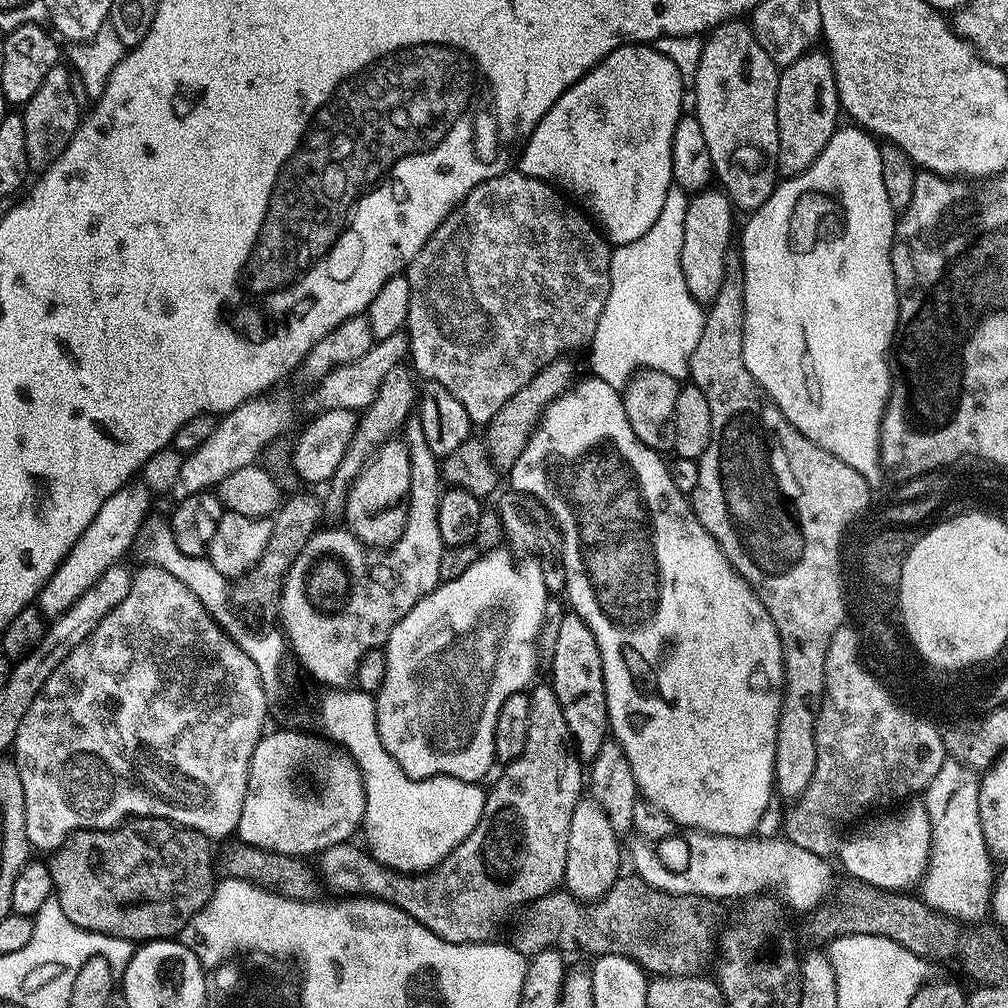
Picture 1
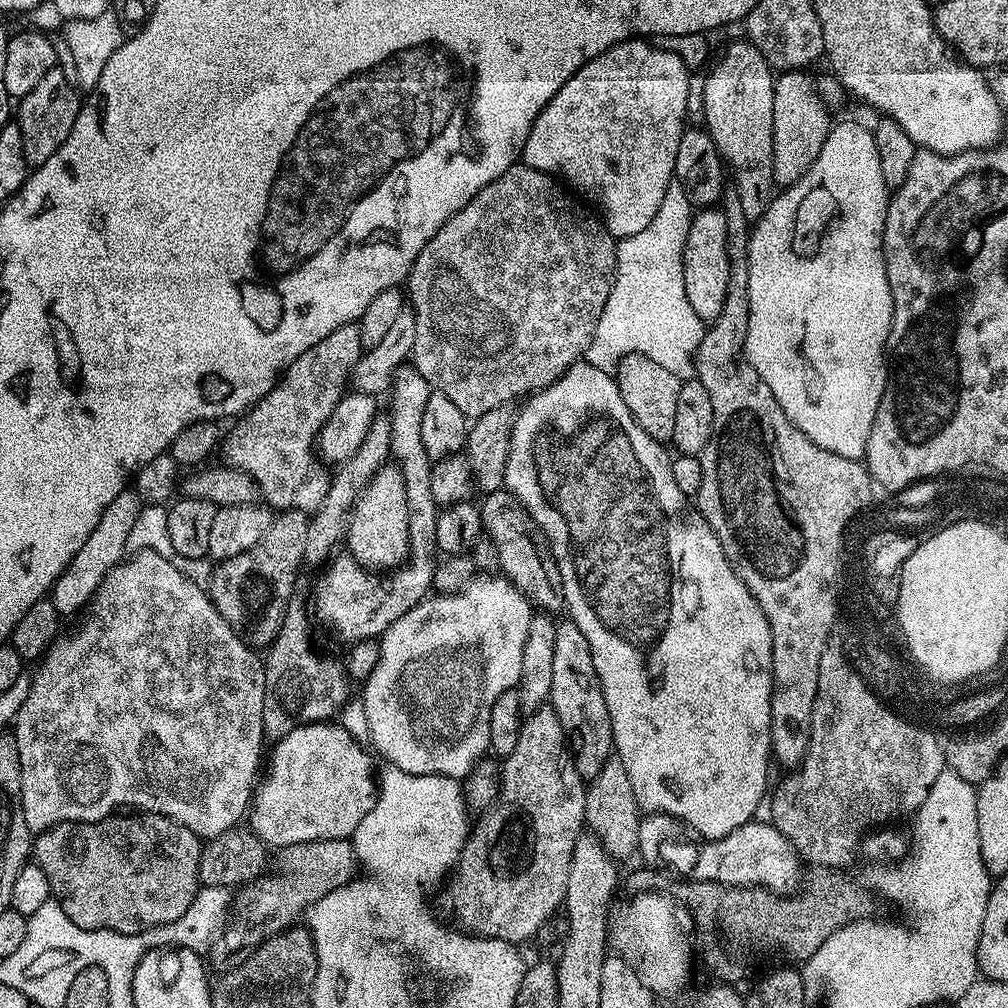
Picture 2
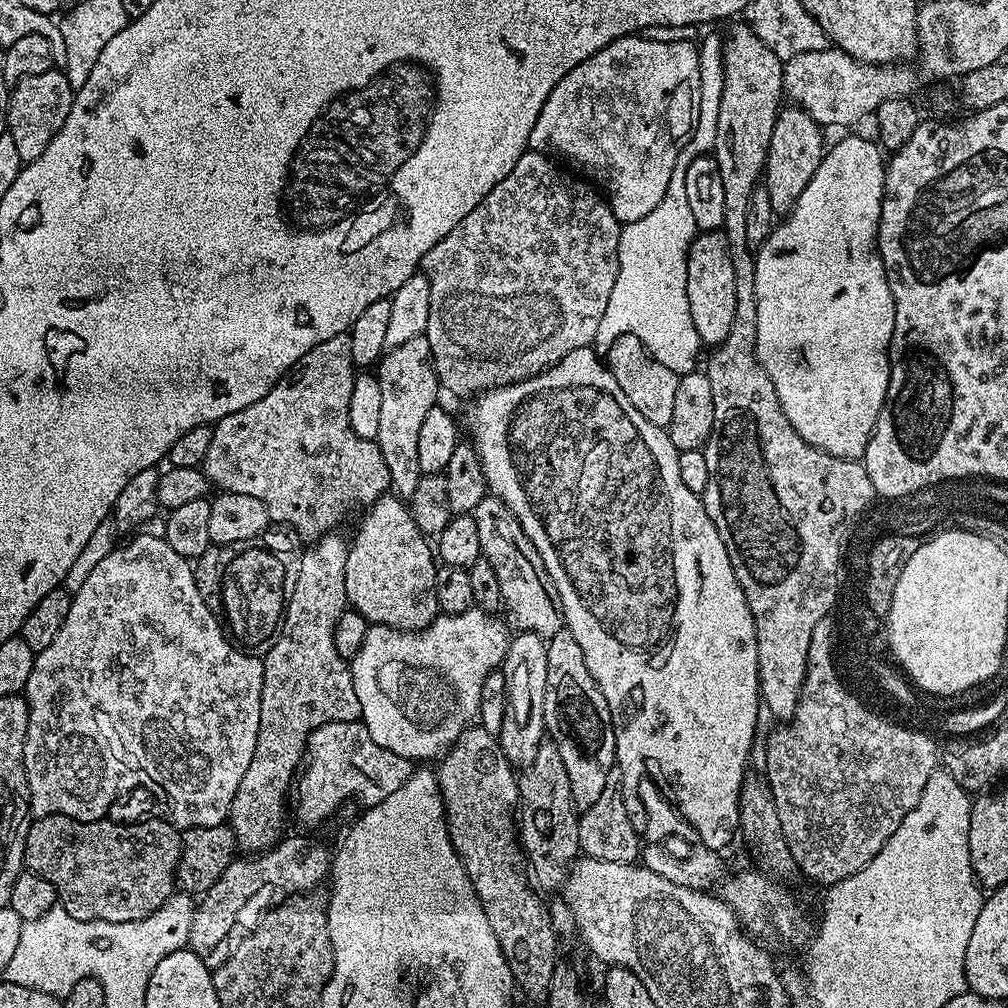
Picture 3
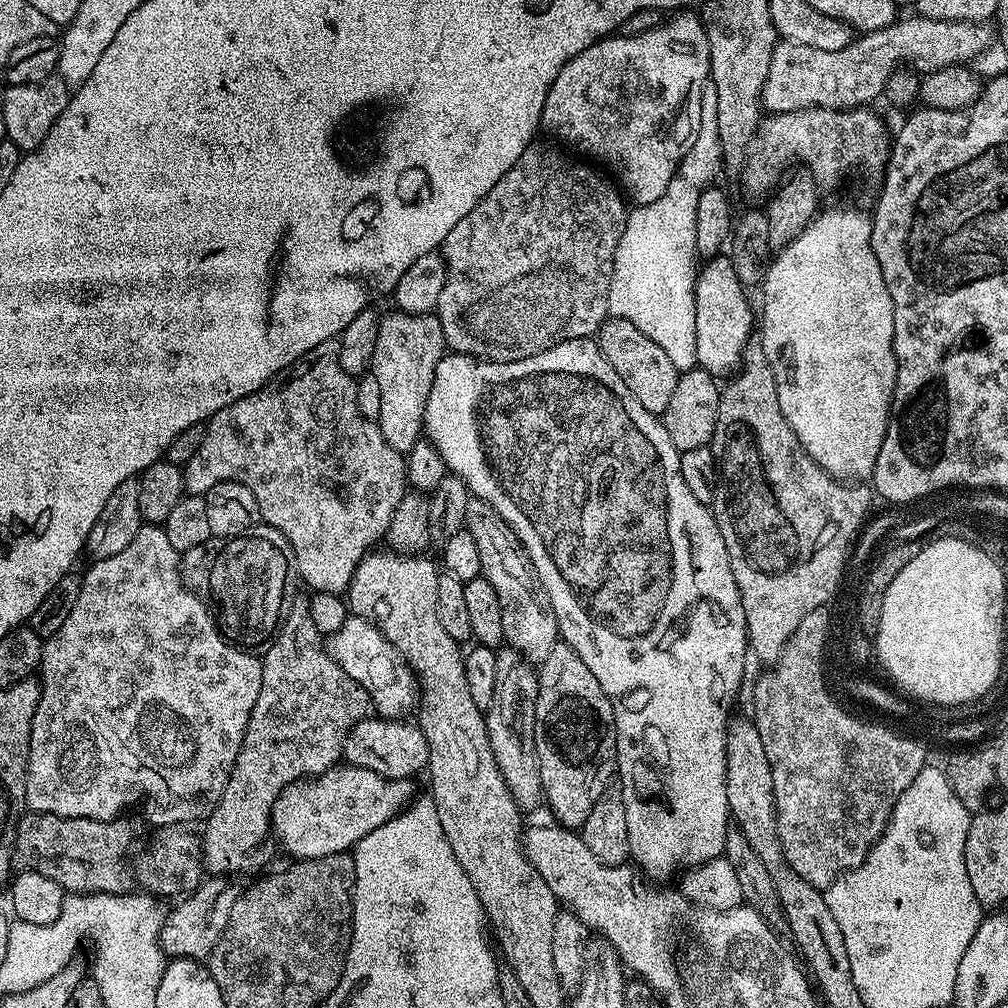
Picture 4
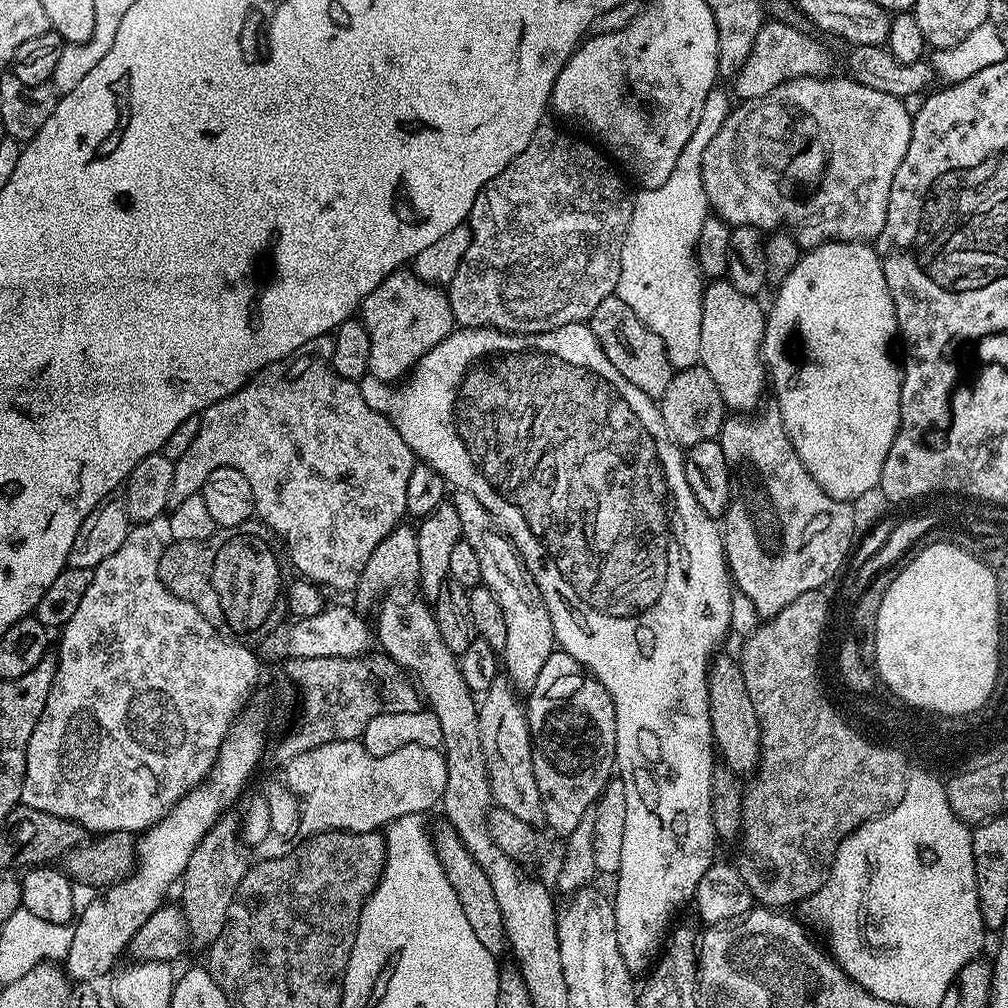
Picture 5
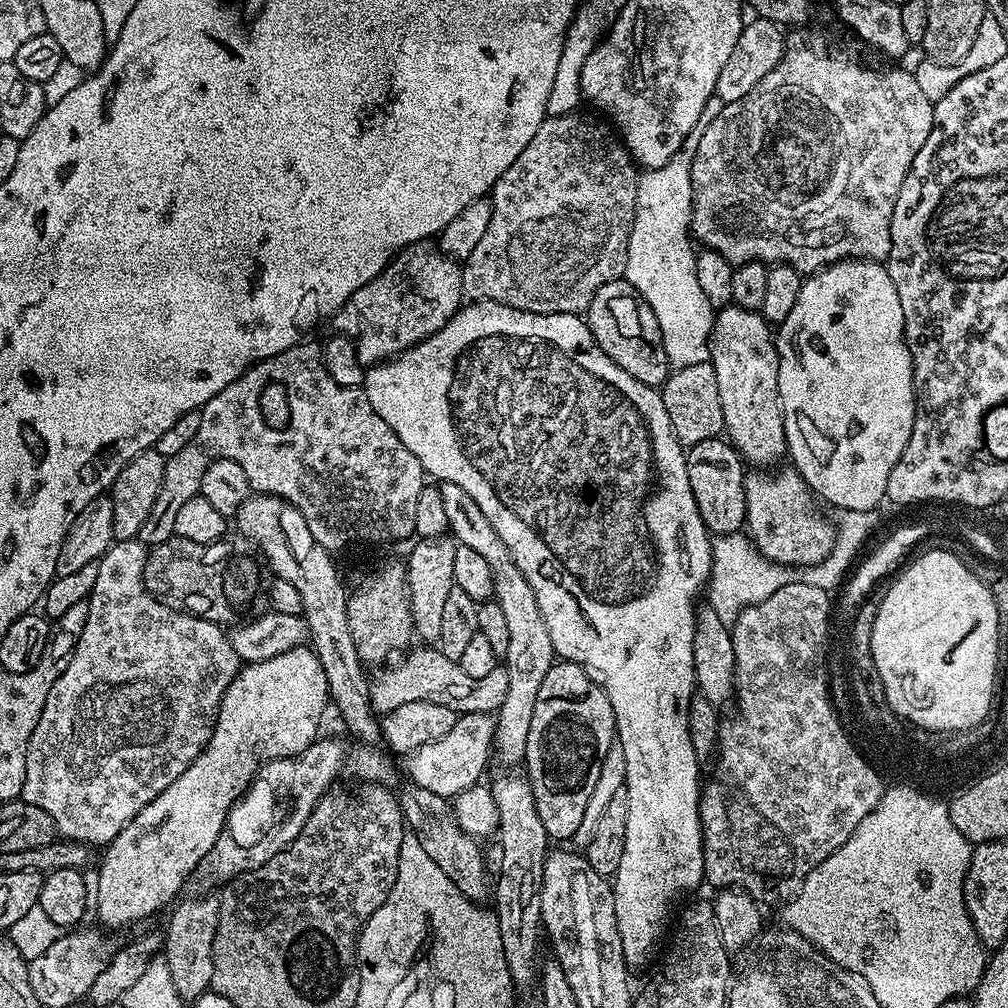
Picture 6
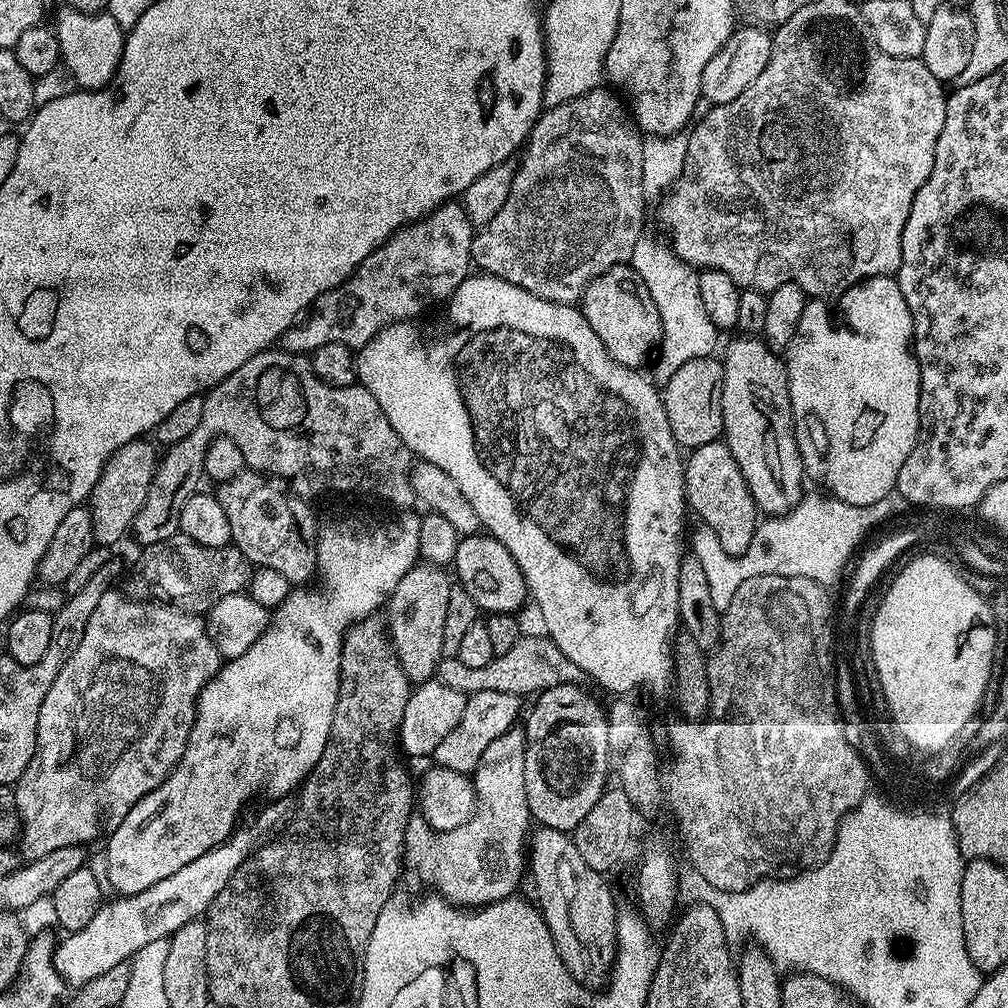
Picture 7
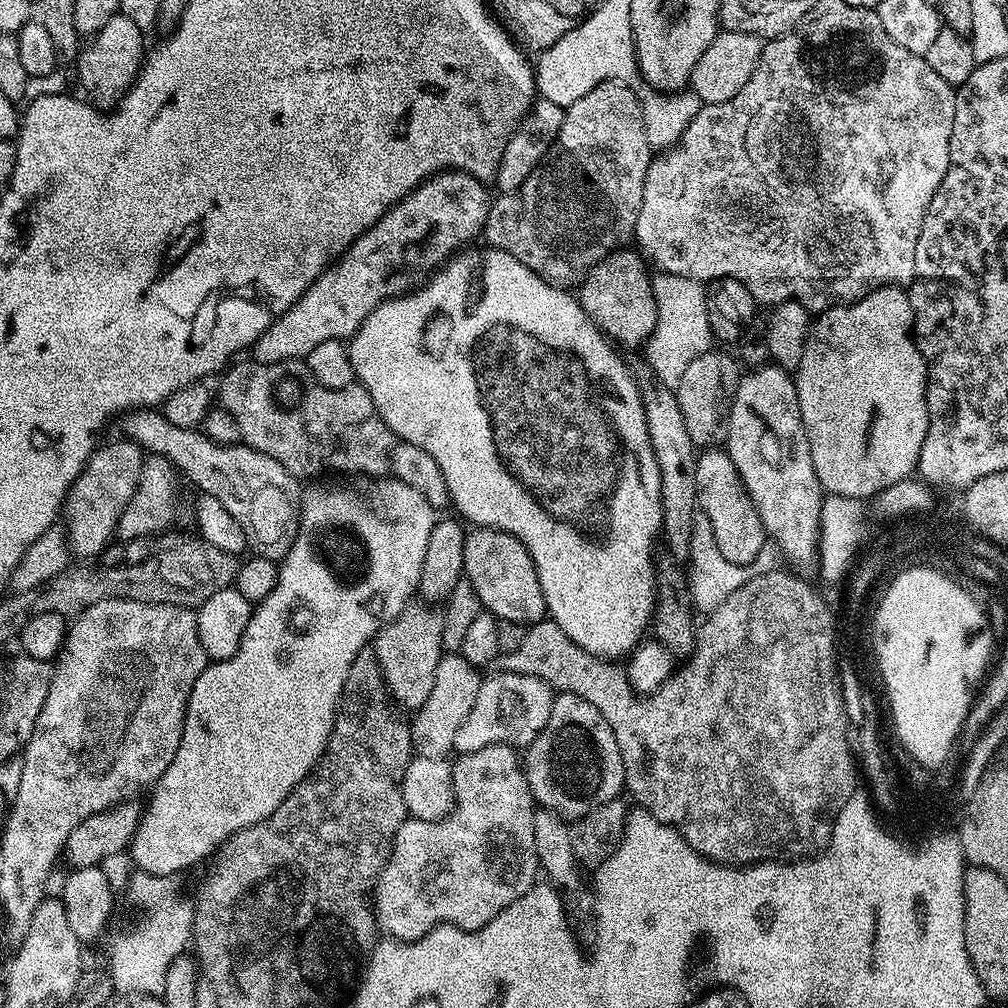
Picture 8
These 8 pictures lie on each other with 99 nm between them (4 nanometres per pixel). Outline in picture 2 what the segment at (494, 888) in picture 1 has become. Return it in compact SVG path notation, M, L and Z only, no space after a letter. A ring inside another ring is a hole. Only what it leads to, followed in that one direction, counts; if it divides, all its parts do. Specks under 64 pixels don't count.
M543 706L538 710L527 713L523 717L520 733L518 734L518 746L514 746L512 753L503 757L498 779L500 781L500 793L497 794L496 799L487 808L479 813L480 821L477 824L475 821L471 825L468 839L464 841L464 849L462 849L459 858L456 860L456 867L452 869L446 883L439 889L439 892L441 891L440 904L457 920L455 923L463 931L474 936L489 936L513 946L520 946L523 940L530 939L551 918L556 907L559 909L563 905L564 895L566 894L566 881L570 878L570 858L574 858L574 846L586 828L584 819L586 780L585 777L578 774L576 763L572 761L572 749L568 747L568 740L564 737L564 731L562 730L562 722L558 722L558 714L553 708ZM351 839L302 842L301 844L279 849L277 856L280 857L277 860L275 857L274 860L276 872L269 871L257 878L257 880L248 881L237 891L240 892L237 896L235 893L234 912L237 912L244 920L238 921L237 924L229 923L212 941L210 957L212 956L212 964L217 968L217 973L223 974L233 967L234 959L232 960L232 956L236 956L235 958L243 957L249 950L258 947L263 940L267 940L269 936L295 925L299 921L296 919L299 916L301 919L308 909L318 902L318 898L326 898L326 894L330 894L330 890L338 890L349 884L351 880L357 879L358 876L358 861L356 852L352 848Z

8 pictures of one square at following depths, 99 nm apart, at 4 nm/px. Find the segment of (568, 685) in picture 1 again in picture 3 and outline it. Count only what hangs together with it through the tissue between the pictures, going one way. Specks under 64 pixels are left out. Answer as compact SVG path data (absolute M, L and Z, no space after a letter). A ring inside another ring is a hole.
M561 630L546 642L546 710L544 711L544 730L547 739L558 750L562 757L562 766L566 766L566 778L570 778L570 794L574 798L577 809L583 810L594 806L602 790L606 790L606 778L610 770L616 767L616 739L610 706L606 706L606 698L602 698L602 690L598 690L598 682L586 670L586 658L582 658L582 646L578 646L574 634Z

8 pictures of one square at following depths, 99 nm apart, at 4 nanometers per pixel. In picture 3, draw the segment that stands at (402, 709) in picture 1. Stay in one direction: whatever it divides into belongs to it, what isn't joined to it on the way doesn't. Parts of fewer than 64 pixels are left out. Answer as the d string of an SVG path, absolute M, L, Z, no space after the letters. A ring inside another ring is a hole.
M473 606L462 614L441 614L430 627L419 630L369 624L366 638L350 667L362 723L370 730L370 738L378 746L413 762L435 761L443 756L479 717L482 682L503 665L510 628L501 617L500 620L491 611Z

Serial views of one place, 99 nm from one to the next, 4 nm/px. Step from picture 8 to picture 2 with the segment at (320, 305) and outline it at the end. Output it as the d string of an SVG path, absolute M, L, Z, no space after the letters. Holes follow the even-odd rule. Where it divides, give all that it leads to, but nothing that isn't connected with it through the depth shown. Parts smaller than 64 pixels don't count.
M405 366L394 374L390 397L392 396L392 412L388 416L390 422L390 446L395 463L400 465L400 473L404 475L404 485L408 491L408 513L410 514L410 546L408 547L408 559L398 568L391 569L387 574L381 574L376 570L363 568L353 556L336 554L327 561L324 573L316 580L316 589L312 592L312 604L314 616L321 620L334 635L340 640L345 640L345 645L351 646L357 640L374 640L383 636L385 630L402 614L406 614L414 606L418 606L433 591L432 579L438 560L436 546L436 531L438 530L438 514L440 508L434 498L434 490L430 486L430 476L434 461L430 454L426 454L426 446L422 446L422 414L426 414L426 402L434 391L431 384L415 366Z

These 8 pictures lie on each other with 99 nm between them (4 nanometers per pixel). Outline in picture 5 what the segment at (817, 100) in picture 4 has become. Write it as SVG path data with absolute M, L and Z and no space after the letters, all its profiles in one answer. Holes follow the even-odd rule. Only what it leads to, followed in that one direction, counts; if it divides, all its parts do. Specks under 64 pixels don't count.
M769 19L758 32L758 38L754 38L754 46L750 50L750 58L735 73L735 95L740 100L753 100L770 94L778 86L782 86L787 80L797 80L803 76L824 76L829 71L832 60L828 52L816 40L811 40L804 32L796 29L797 25L783 20Z

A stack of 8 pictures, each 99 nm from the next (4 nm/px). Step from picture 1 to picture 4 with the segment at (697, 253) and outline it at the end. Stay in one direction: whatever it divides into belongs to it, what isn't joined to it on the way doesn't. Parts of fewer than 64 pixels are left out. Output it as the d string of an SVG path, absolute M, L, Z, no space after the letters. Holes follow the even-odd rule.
M721 254L705 259L696 273L694 290L694 326L698 342L697 365L711 376L728 378L739 369L744 347L754 332L754 308L748 301L746 285L734 271L731 255Z

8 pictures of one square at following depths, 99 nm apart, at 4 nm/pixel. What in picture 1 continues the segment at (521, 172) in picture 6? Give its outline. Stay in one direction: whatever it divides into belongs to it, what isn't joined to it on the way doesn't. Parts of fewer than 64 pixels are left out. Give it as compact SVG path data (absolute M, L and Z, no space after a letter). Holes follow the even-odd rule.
M509 170L482 181L478 186L474 186L474 190L470 190L470 194L466 194L461 204L452 209L449 216L440 223L438 230L434 230L434 234L422 246L422 250L418 250L418 254L406 269L410 282L410 310L406 335L411 367L424 380L433 380L439 382L441 386L446 386L446 390L450 390L450 394L454 394L454 398L462 402L462 410L466 410L473 425L487 426L494 418L494 414L498 414L498 410L502 410L502 406L506 406L506 402L510 402L510 398L514 398L514 394L518 394L518 390L522 390L522 386L526 386L526 382L530 382L530 378L534 378L538 370L542 370L550 362L561 359L571 348L587 345L591 341L598 318L606 306L606 298L610 294L611 261L612 248L602 235L601 229L547 180L530 178L519 170Z

